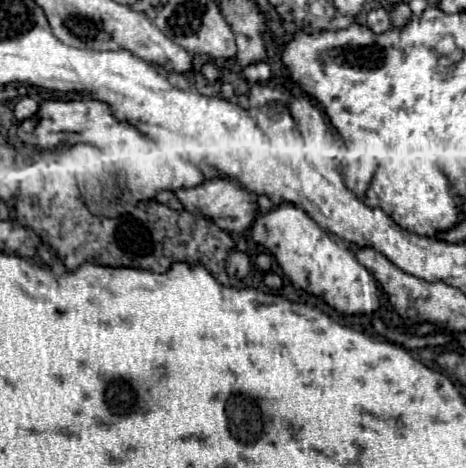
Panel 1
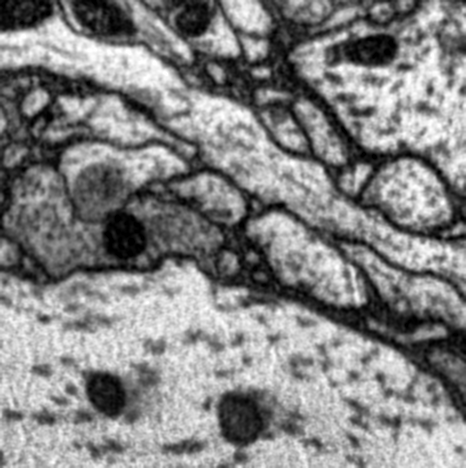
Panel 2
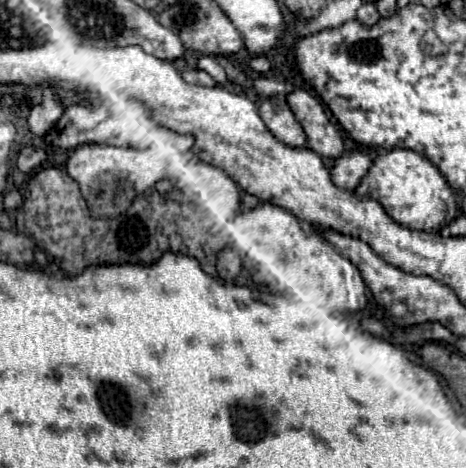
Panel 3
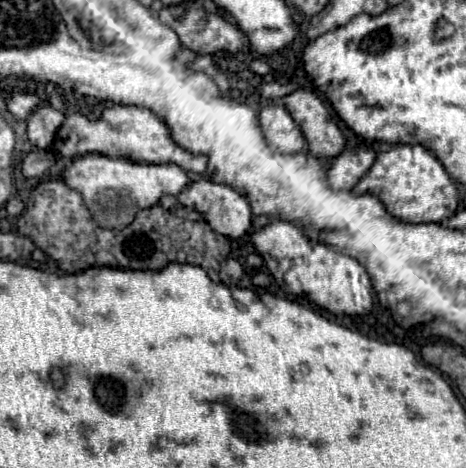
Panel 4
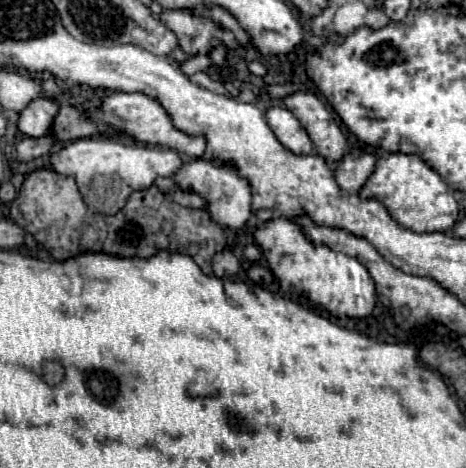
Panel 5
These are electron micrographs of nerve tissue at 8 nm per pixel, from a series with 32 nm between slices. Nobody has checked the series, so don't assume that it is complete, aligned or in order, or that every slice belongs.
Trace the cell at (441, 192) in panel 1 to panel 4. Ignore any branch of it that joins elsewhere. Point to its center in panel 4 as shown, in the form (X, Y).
(414, 185)

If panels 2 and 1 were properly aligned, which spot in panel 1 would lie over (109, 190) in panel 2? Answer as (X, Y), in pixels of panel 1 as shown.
(118, 192)

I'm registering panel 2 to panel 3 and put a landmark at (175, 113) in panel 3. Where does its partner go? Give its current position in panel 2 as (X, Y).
(180, 118)

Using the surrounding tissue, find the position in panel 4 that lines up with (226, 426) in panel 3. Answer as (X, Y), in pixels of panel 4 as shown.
(222, 421)

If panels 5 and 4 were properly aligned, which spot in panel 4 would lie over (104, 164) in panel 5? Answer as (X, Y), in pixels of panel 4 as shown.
(111, 180)

